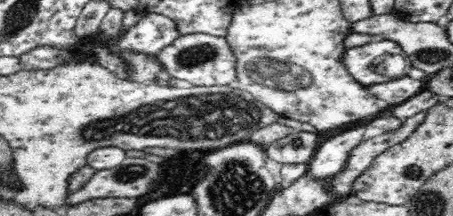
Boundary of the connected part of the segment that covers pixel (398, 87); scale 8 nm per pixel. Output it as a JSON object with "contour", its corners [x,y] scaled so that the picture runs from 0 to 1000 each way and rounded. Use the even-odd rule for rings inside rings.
{"contour":[[[894,347],[850,384],[815,394],[810,407],[817,435],[848,458],[865,491],[890,477],[890,468],[916,449],[921,431],[929,431],[938,412],[938,375]]]}

